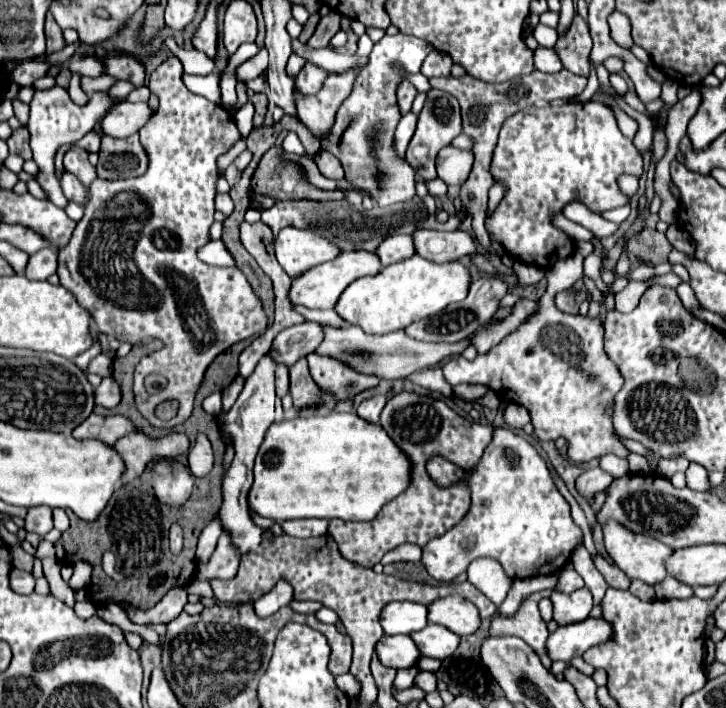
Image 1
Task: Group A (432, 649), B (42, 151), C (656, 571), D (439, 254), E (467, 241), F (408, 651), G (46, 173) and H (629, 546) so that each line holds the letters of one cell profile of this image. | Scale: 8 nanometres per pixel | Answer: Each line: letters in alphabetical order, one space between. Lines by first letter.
A
B G
C H
D E
F

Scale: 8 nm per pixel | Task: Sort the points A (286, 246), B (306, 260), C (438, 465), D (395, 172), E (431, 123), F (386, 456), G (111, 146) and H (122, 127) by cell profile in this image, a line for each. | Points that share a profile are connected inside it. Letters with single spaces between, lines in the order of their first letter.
A B
C
D
E
F
G
H

